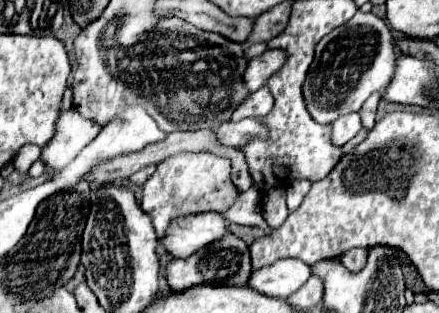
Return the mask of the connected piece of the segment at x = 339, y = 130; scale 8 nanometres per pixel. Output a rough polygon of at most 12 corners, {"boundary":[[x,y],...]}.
{"boundary":[[357,113],[335,119],[331,143],[341,147],[359,133]]}

